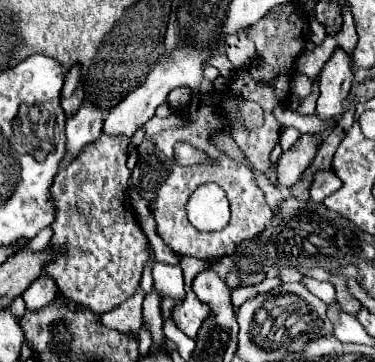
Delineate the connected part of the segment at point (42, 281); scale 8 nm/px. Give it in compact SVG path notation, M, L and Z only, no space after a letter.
M39 276L25 292L23 292L23 300L25 300L25 308L29 312L39 312L43 306L47 306L51 300L55 300L57 296L57 288L55 282L47 276Z

